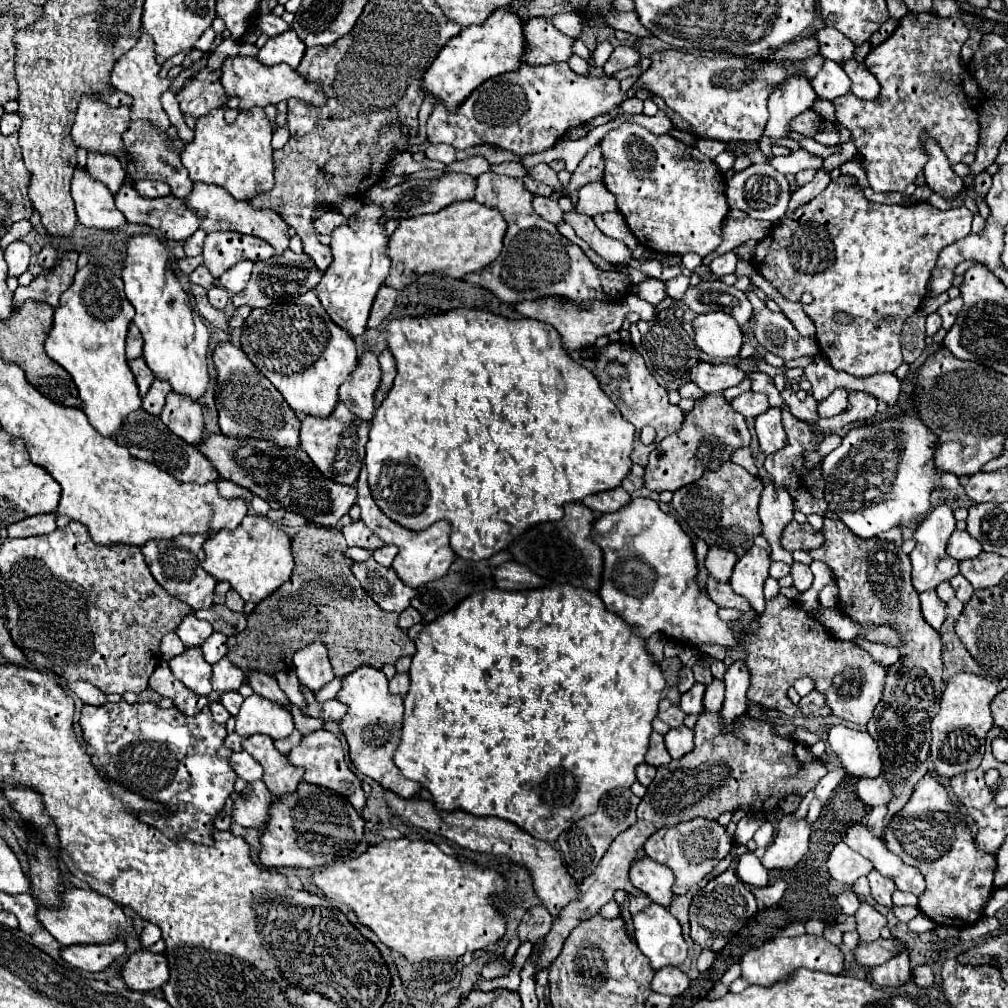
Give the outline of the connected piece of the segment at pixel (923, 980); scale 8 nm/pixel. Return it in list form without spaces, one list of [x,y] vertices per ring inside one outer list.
[[[917,966],[917,968],[913,970],[913,980],[915,980],[915,984],[917,984],[919,988],[931,986],[931,984],[933,984],[933,972],[931,972],[931,968],[929,968],[929,966]]]

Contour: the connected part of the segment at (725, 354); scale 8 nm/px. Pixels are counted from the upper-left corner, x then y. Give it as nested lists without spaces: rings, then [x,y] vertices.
[[[709,312],[693,318],[695,344],[707,356],[727,360],[735,358],[743,346],[743,332],[729,314]]]

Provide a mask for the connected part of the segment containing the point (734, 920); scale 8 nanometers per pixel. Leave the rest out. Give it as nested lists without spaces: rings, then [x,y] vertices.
[[[725,870],[723,874],[709,880],[707,886],[699,892],[699,896],[693,896],[693,902],[689,908],[691,938],[703,950],[707,948],[717,952],[745,926],[745,922],[755,912],[757,912],[757,902],[751,888],[745,882],[741,882],[733,870]]]

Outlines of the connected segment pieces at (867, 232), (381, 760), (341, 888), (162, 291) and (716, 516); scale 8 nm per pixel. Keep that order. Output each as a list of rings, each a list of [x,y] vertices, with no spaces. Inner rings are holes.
[[[839,176],[839,180],[831,180],[831,184],[809,204],[801,206],[793,218],[783,220],[777,228],[773,228],[759,242],[751,264],[789,302],[801,302],[803,292],[809,292],[813,302],[803,306],[803,312],[815,324],[819,352],[835,370],[865,378],[879,372],[893,372],[901,366],[901,326],[913,312],[919,310],[923,298],[927,296],[927,282],[937,254],[947,244],[965,238],[971,232],[971,220],[973,212],[965,206],[937,210],[927,202],[909,206],[875,204],[863,196],[863,190],[853,176]],[[837,312],[847,312],[853,322],[837,322]]]
[[[361,666],[353,670],[349,676],[341,678],[341,690],[337,694],[337,700],[347,706],[347,714],[339,722],[339,728],[347,738],[349,758],[353,766],[361,774],[373,778],[385,790],[397,794],[399,798],[415,796],[421,786],[413,780],[407,780],[393,764],[393,752],[401,736],[403,698],[389,694],[385,674],[373,666]]]
[[[399,838],[385,840],[379,846],[369,846],[357,858],[336,860],[335,864],[317,870],[311,882],[331,900],[347,904],[359,918],[359,924],[367,926],[377,938],[399,952],[407,962],[461,958],[465,952],[483,950],[485,946],[499,942],[505,934],[505,920],[491,902],[491,896],[505,892],[505,880],[493,870],[479,868],[469,862],[461,862],[455,856],[443,854],[435,844],[423,838]]]
[[[137,234],[127,242],[127,256],[121,278],[125,282],[125,296],[135,308],[135,326],[145,340],[143,358],[155,376],[167,380],[179,394],[199,400],[209,384],[207,354],[209,330],[197,310],[191,306],[187,292],[179,284],[175,272],[167,266],[169,254],[155,234]]]
[[[725,462],[719,470],[705,472],[695,484],[679,488],[673,494],[675,502],[671,502],[671,506],[691,526],[691,530],[699,538],[703,538],[709,546],[717,544],[727,550],[733,550],[737,556],[743,556],[753,546],[753,538],[761,534],[761,520],[757,514],[759,494],[761,494],[761,480],[757,476],[751,476],[737,464]]]

